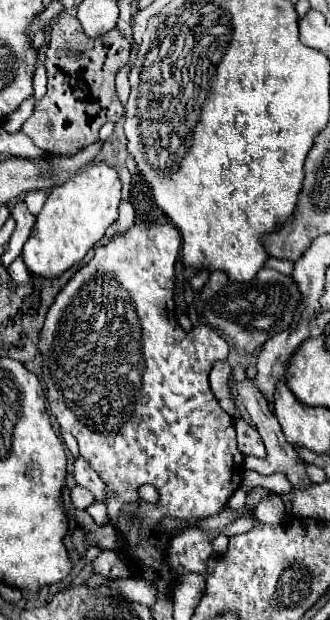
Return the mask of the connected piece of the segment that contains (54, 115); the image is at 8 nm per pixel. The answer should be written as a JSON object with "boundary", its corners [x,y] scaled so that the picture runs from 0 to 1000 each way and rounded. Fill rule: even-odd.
{"boundary":[[[212,27],[212,37],[158,37],[133,98],[145,121],[145,147],[133,160],[103,169],[97,185],[67,202],[67,211],[103,227],[109,237],[121,237],[152,250],[212,250],[267,237],[273,231],[291,231],[303,205],[321,195],[352,198],[376,185],[376,173],[345,144],[345,127],[358,111],[388,102],[388,89],[394,89],[394,69],[364,47],[339,47],[327,56],[279,63],[255,56],[255,50],[242,47],[242,34],[230,27]]]}

